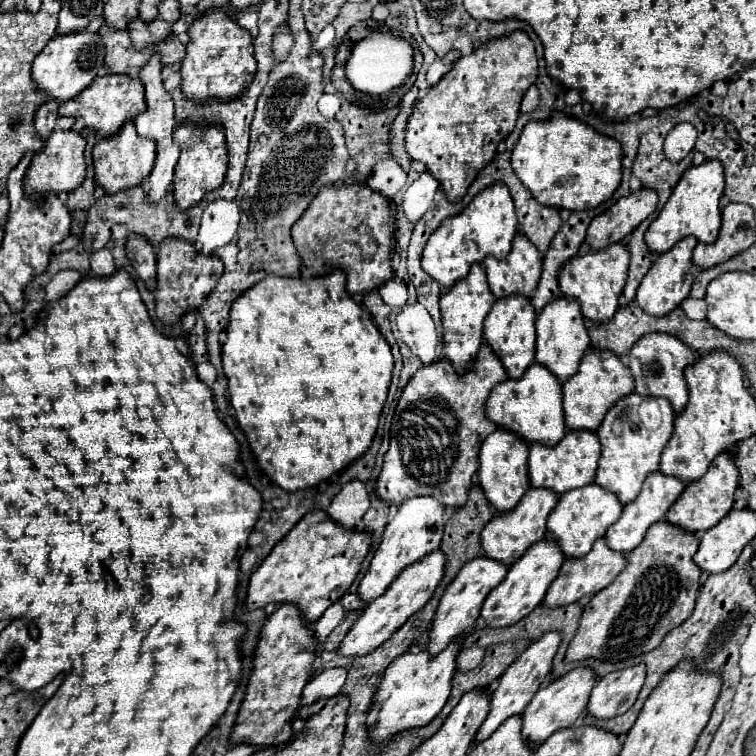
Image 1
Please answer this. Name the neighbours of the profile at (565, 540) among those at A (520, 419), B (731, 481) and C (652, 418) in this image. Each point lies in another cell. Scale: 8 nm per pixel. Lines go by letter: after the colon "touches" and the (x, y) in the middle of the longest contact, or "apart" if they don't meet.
A: apart
B: apart
C: touches (609, 490)

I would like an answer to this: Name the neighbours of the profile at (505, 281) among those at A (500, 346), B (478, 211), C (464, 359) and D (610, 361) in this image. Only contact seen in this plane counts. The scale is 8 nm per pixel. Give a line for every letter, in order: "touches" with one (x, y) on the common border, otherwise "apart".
A: touches (512, 294)
B: touches (506, 255)
C: touches (487, 280)
D: apart

